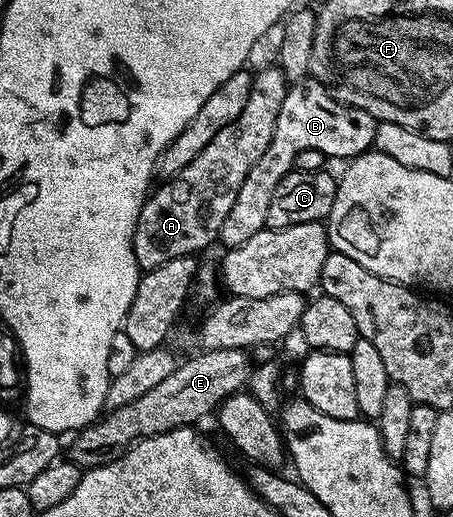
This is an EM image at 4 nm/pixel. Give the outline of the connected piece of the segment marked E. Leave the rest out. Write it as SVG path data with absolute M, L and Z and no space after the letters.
M233 347L232 349L212 349L211 351L199 350L198 355L191 359L182 359L178 368L168 376L161 385L153 387L149 393L144 393L136 401L109 410L106 414L94 420L89 427L82 428L68 443L68 458L70 462L83 469L103 467L116 461L126 451L132 448L141 439L156 437L160 433L168 433L172 429L181 427L194 427L198 425L205 415L213 416L225 399L230 395L239 394L247 386L252 370L252 355L249 350Z

